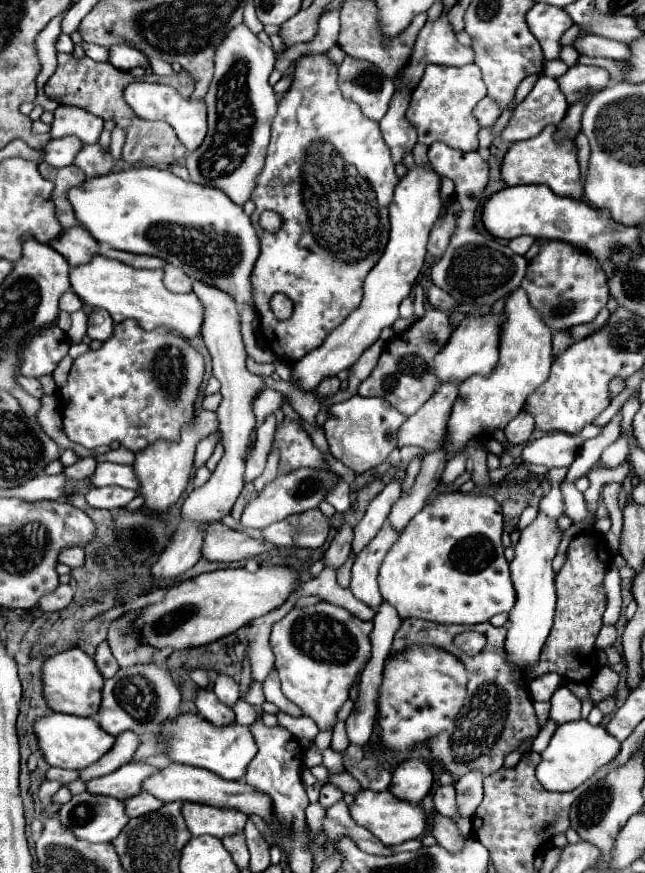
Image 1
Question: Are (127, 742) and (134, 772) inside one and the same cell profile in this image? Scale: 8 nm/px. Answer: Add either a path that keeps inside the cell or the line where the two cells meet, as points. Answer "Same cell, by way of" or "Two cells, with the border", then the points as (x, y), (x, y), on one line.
Two cells, with the border (85, 782), (96, 777), (109, 775), (116, 771), (116, 769), (131, 763)

